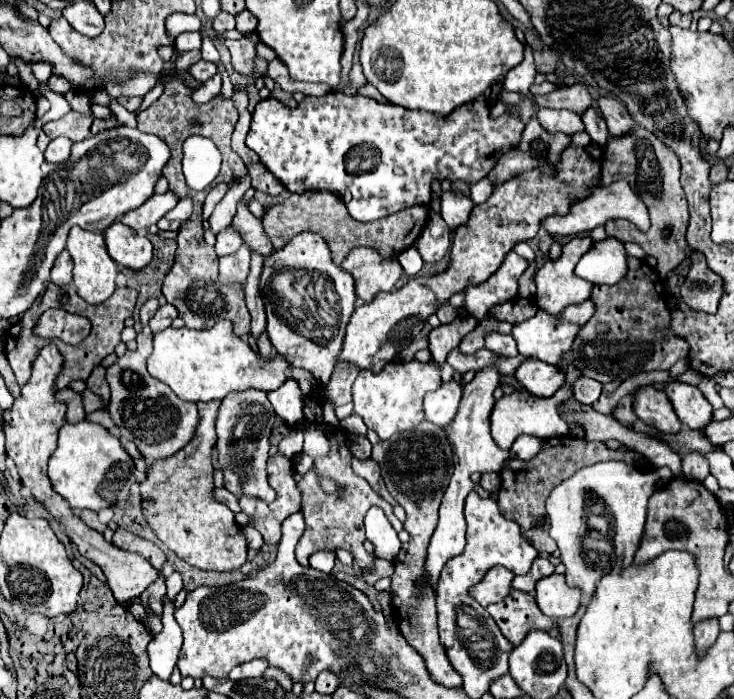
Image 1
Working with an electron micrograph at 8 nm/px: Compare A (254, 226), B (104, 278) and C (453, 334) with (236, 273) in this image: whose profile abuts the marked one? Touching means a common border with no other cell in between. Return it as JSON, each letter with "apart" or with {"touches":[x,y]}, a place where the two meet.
{"A":{"touches":[247,246]},"B":"apart","C":"apart"}

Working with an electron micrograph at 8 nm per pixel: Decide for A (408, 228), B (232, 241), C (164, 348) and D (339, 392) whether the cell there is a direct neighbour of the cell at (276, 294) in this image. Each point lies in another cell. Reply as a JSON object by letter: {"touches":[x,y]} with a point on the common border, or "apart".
{"A":{"touches":[319,236]},"B":"apart","C":{"touches":[284,357]},"D":{"touches":[331,376]}}

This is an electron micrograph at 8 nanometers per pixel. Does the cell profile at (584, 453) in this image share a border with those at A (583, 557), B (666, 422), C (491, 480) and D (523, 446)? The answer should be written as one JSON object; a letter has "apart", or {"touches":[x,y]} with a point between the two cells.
{"A":{"touches":[571,475]},"B":"apart","C":{"touches":[500,483]},"D":{"touches":[531,457]}}

